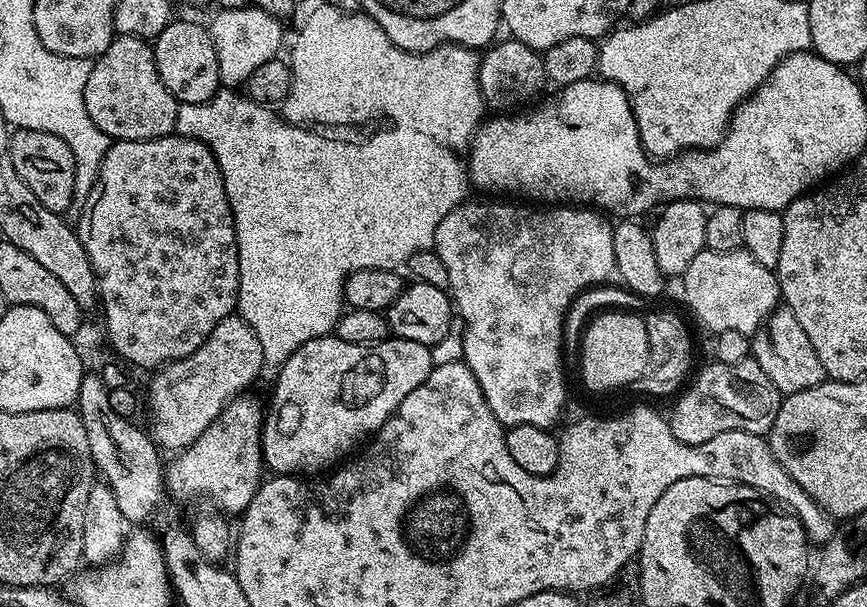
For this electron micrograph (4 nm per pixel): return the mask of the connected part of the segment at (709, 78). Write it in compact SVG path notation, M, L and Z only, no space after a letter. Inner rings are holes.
M776 28L776 32L768 32L768 36L780 36L780 44L776 44L776 48L772 48L772 52L760 52L760 48L756 48L756 52L748 52L748 48L728 48L728 52L724 52L724 48L720 48L720 40L607 40L599 45L600 62L598 72L605 80L609 80L611 84L616 84L628 95L628 101L632 104L632 113L636 119L638 126L638 134L640 141L644 147L644 151L653 158L671 158L681 152L689 150L699 150L702 148L715 148L724 138L724 131L728 129L728 123L732 121L732 114L737 106L747 100L749 96L755 92L761 82L772 73L774 66L778 66L778 62L784 59L789 52L802 52L812 47L812 39L810 38L810 28Z

